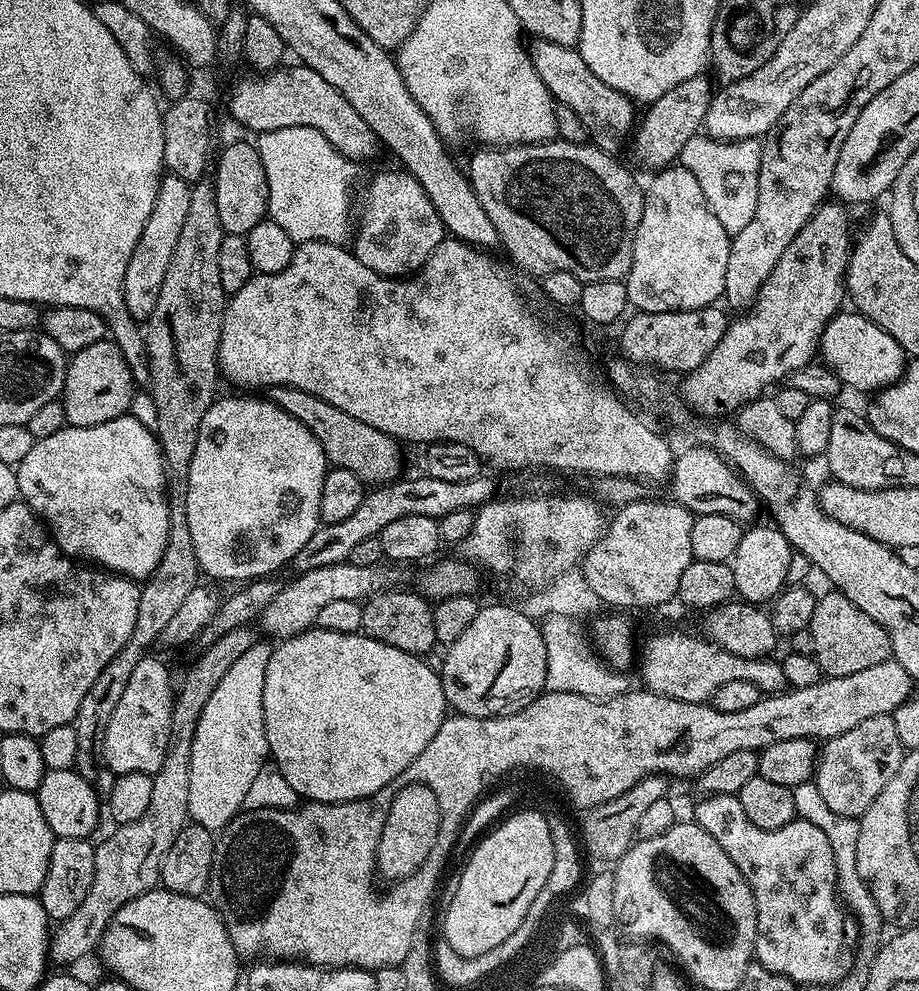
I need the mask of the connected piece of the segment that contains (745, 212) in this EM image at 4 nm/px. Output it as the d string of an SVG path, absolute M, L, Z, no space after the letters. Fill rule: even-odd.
M759 139L737 140L735 143L724 142L716 149L708 148L704 152L704 160L687 165L690 174L698 178L702 186L702 194L706 194L706 202L722 222L722 226L729 234L742 230L754 218L754 206L758 206L758 170L760 169L760 150L762 144Z

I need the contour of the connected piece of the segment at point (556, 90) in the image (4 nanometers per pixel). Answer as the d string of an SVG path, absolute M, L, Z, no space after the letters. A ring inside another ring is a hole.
M533 39L527 45L528 57L532 60L538 78L546 82L557 105L568 106L585 126L588 140L604 152L619 153L620 143L629 139L638 120L637 105L626 94L606 86L582 58L579 47L558 46L558 42ZM637 108L637 112L636 112Z

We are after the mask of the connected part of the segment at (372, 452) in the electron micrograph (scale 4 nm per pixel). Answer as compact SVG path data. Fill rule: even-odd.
M279 384L267 389L266 396L273 404L286 410L286 414L298 418L298 422L302 422L302 426L306 426L306 430L314 434L314 438L322 446L325 461L331 467L350 470L350 474L358 474L358 478L368 486L386 484L401 475L402 444L390 434L382 434L382 430L374 430L374 426L358 422L358 418L346 414L346 410L338 410L338 406L330 406L330 402L314 394L306 394L306 390Z

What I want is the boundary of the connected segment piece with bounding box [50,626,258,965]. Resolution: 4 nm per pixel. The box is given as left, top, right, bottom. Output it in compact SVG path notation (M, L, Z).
M245 626L230 630L230 634L222 634L222 638L218 638L218 642L207 645L203 649L204 653L189 666L188 673L184 676L184 682L181 688L179 685L178 693L172 701L172 725L170 726L168 749L166 750L166 758L162 758L162 766L152 776L154 786L152 787L150 802L146 805L142 818L134 818L134 822L126 822L113 827L111 829L113 832L104 841L99 841L96 844L94 882L90 882L90 890L86 893L86 898L82 898L82 906L78 906L78 910L74 910L74 914L70 914L70 918L59 921L51 933L50 960L53 965L72 964L75 960L90 955L91 952L93 955L97 951L100 935L106 930L106 926L112 921L114 914L118 914L118 910L122 910L122 906L126 906L126 902L153 891L160 884L162 858L166 854L166 850L170 850L174 838L178 838L178 834L185 824L189 823L190 750L192 749L192 739L196 733L196 723L198 718L202 718L202 710L206 710L206 702L210 702L210 694L214 694L218 682L222 682L226 670L230 670L230 666L234 666L234 662L238 662L238 658L242 658L242 654L246 654L246 650L250 650L250 646L257 644L258 632L256 636L254 629L255 627Z

